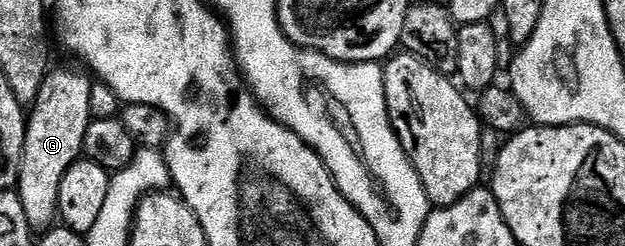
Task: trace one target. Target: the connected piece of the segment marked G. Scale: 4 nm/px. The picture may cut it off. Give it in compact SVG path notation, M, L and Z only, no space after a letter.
M58 70L55 72L47 73L46 79L42 82L42 87L40 88L40 92L38 93L37 98L34 99L32 103L32 109L34 111L29 111L28 121L26 123L26 142L22 146L22 153L20 155L20 173L18 176L18 184L16 187L16 193L18 197L21 199L23 206L31 215L34 214L46 214L55 209L56 203L58 201L58 185L60 184L60 180L62 179L62 174L67 170L74 162L79 161L80 155L83 153L84 147L82 141L84 140L84 136L86 135L87 128L90 127L92 121L92 115L90 115L90 82L91 79L89 77L81 78L78 74L69 74L66 70Z

